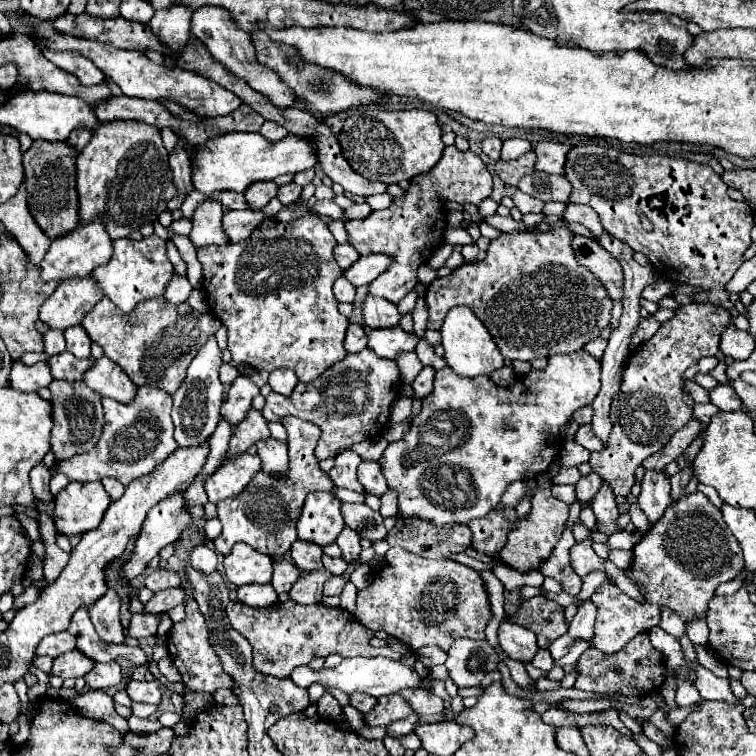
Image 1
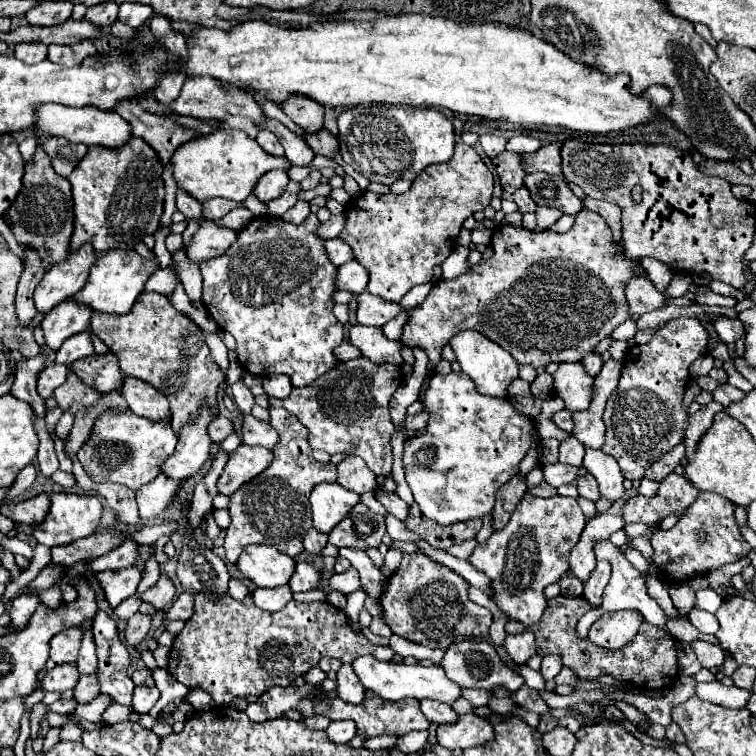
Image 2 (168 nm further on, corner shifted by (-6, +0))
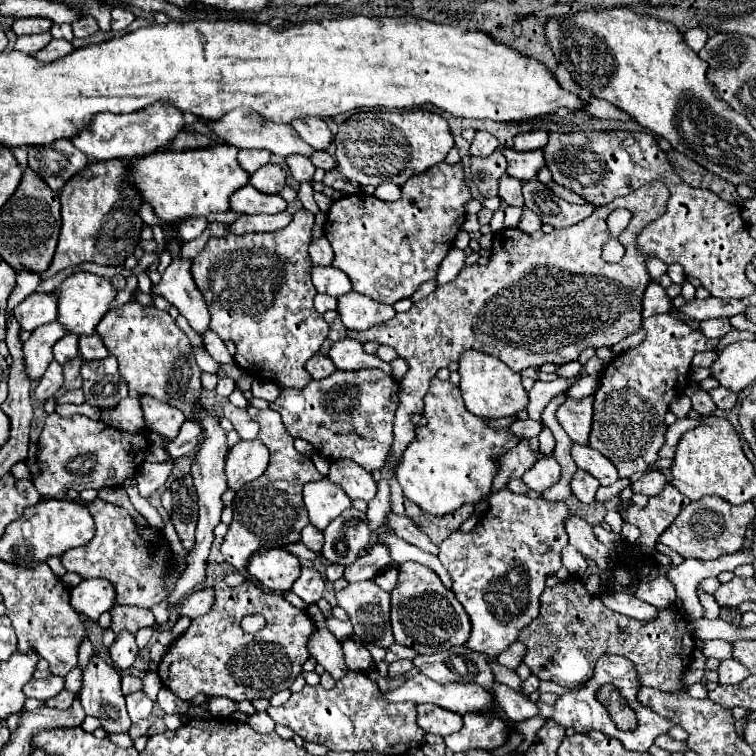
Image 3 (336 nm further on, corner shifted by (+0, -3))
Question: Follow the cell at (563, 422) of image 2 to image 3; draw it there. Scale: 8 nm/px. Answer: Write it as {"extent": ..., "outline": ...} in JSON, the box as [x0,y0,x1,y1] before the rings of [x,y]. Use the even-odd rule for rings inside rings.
{"extent":[510,419,544,437],"outline":[[[526,419],[526,421],[514,421],[512,425],[510,425],[510,429],[512,429],[512,433],[516,435],[516,437],[538,437],[538,433],[544,429],[544,425],[542,425],[542,421],[534,421],[534,419]]]}

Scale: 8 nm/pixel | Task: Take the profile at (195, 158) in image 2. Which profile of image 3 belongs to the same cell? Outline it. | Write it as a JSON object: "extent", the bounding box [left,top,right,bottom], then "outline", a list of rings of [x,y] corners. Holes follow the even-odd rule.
{"extent":[130,143,248,227],"outline":[[[216,143],[206,149],[186,149],[186,151],[164,151],[164,153],[152,153],[142,159],[136,159],[132,163],[132,175],[130,179],[138,185],[142,197],[152,205],[154,213],[166,221],[168,227],[176,225],[180,219],[192,217],[192,215],[208,215],[210,211],[228,211],[230,209],[230,197],[242,189],[242,185],[248,185],[248,173],[238,165],[238,149],[234,145]]]}

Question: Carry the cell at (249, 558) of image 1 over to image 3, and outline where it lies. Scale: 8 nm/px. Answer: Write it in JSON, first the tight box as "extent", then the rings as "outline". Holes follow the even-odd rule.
{"extent":[246,549,300,591],"outline":[[[264,549],[250,557],[246,571],[256,577],[270,591],[288,591],[294,579],[300,575],[298,557],[286,549]]]}

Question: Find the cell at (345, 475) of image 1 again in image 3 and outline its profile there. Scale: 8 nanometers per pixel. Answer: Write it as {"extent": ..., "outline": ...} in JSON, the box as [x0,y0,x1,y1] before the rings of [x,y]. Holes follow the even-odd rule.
{"extent":[328,461,376,501],"outline":[[[332,461],[328,479],[340,485],[350,499],[370,501],[376,495],[376,483],[372,475],[354,461]]]}

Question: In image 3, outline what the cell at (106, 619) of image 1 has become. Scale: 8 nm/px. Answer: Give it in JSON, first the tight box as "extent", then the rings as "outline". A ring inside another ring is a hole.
{"extent":[80,655,132,733],"outline":[[[94,655],[84,669],[80,703],[86,715],[98,717],[108,733],[128,731],[132,725],[120,689],[120,671],[100,655]]]}

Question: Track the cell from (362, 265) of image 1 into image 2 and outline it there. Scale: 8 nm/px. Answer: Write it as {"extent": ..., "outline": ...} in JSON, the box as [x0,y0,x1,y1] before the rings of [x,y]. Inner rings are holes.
{"extent":[334,260,368,296],"outline":[[[356,260],[342,264],[334,276],[336,290],[348,290],[354,296],[358,296],[366,290],[366,282],[368,282],[368,272]]]}

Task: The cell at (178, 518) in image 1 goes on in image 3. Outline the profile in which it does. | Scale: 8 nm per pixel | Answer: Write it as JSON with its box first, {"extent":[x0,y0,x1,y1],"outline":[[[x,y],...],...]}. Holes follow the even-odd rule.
{"extent":[70,577,114,621],"outline":[[[100,577],[84,579],[80,585],[70,589],[70,603],[78,613],[96,621],[104,611],[114,607],[114,585]]]}

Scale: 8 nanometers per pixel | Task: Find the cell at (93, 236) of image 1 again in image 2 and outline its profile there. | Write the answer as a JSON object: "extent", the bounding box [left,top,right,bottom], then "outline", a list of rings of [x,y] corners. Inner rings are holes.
{"extent":[34,246,96,314],"outline":[[[82,246],[78,252],[70,252],[68,258],[52,266],[34,290],[34,306],[46,314],[56,304],[72,298],[88,280],[88,270],[96,260],[92,246]]]}

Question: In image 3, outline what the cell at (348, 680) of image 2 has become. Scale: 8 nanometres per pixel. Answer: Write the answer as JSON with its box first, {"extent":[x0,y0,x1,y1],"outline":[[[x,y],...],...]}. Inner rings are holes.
{"extent":[308,605,348,681],"outline":[[[310,605],[308,609],[308,615],[314,619],[314,625],[316,625],[316,633],[310,637],[310,643],[308,643],[308,651],[312,657],[316,657],[318,665],[322,665],[336,681],[342,679],[348,669],[346,669],[346,663],[344,663],[344,653],[342,653],[342,645],[340,641],[336,641],[336,637],[324,627],[324,615],[320,611],[318,605]]]}

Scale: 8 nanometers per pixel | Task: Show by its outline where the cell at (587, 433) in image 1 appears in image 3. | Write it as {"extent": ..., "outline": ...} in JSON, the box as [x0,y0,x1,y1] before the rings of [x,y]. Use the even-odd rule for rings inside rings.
{"extent":[556,397,594,445],"outline":[[[594,397],[568,399],[556,411],[558,423],[578,445],[588,445],[588,437],[592,429],[592,401]]]}

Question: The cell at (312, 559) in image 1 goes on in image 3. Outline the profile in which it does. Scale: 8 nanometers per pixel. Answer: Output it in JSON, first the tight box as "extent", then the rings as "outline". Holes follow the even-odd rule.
{"extent":[302,525,324,551],"outline":[[[306,525],[302,529],[302,543],[312,549],[312,551],[322,551],[322,545],[324,545],[324,535],[322,531],[318,531],[314,525]]]}

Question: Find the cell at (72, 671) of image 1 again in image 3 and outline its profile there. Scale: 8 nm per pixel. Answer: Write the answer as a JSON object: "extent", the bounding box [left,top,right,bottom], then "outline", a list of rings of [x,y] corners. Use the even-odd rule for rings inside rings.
{"extent":[24,675,64,699],"outline":[[[48,675],[44,679],[32,679],[24,685],[24,693],[26,697],[34,697],[34,699],[50,699],[50,697],[56,697],[64,685],[62,685],[64,677],[58,677],[58,675]]]}

